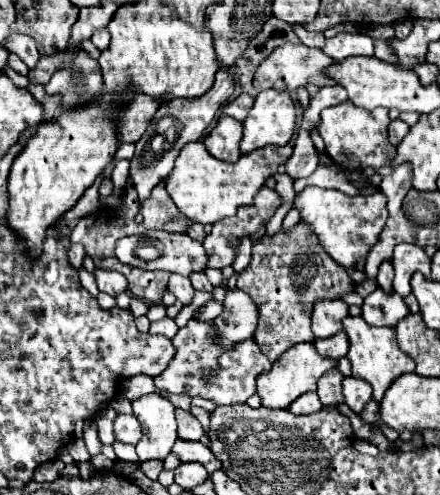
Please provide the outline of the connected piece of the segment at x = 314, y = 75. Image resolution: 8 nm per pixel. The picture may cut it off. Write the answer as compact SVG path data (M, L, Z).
M283 44L279 46L275 52L271 52L257 68L255 78L253 78L253 88L255 92L273 88L279 92L295 92L297 88L305 88L305 86L333 86L335 82L331 82L331 78L327 78L327 74L323 74L323 70L331 64L331 58L327 58L323 54L323 50L315 50L303 44Z

